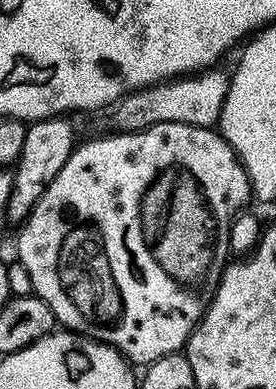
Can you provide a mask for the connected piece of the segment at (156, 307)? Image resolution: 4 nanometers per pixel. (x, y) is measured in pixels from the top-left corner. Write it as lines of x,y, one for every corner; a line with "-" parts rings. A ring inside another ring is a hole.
162,122
159,125
140,129
136,133
119,133
110,131
107,137
98,137
95,141
86,141
75,148
74,154
60,167
60,175
48,183
44,195
32,207
26,220
21,222
18,233
17,260
28,271
32,279
34,293
52,307
55,322
71,333
81,333
105,345
117,349
127,361
138,367
145,367
150,362
169,353
177,353
194,334
194,327
206,314
206,308
214,297
223,271
226,270
231,256
229,243
230,228
235,217
247,208
252,201
250,177
242,166
242,160
232,151
232,147
222,137
217,128
192,126
182,122

